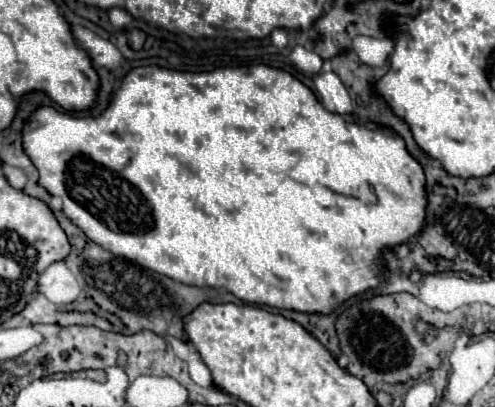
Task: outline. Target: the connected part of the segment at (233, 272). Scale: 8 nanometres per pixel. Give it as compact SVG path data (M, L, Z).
M265 64L215 68L211 72L177 72L161 66L131 68L119 88L111 94L109 106L99 116L71 116L53 106L41 106L23 122L21 140L23 152L39 170L39 184L49 194L63 200L65 216L79 226L89 240L121 258L129 258L139 266L145 266L147 270L165 274L183 284L225 288L245 302L329 314L333 312L333 306L339 306L353 294L379 286L383 280L379 250L407 242L425 222L427 198L423 168L405 150L401 136L391 132L387 126L363 122L353 114L341 116L327 112L305 84L289 72Z

